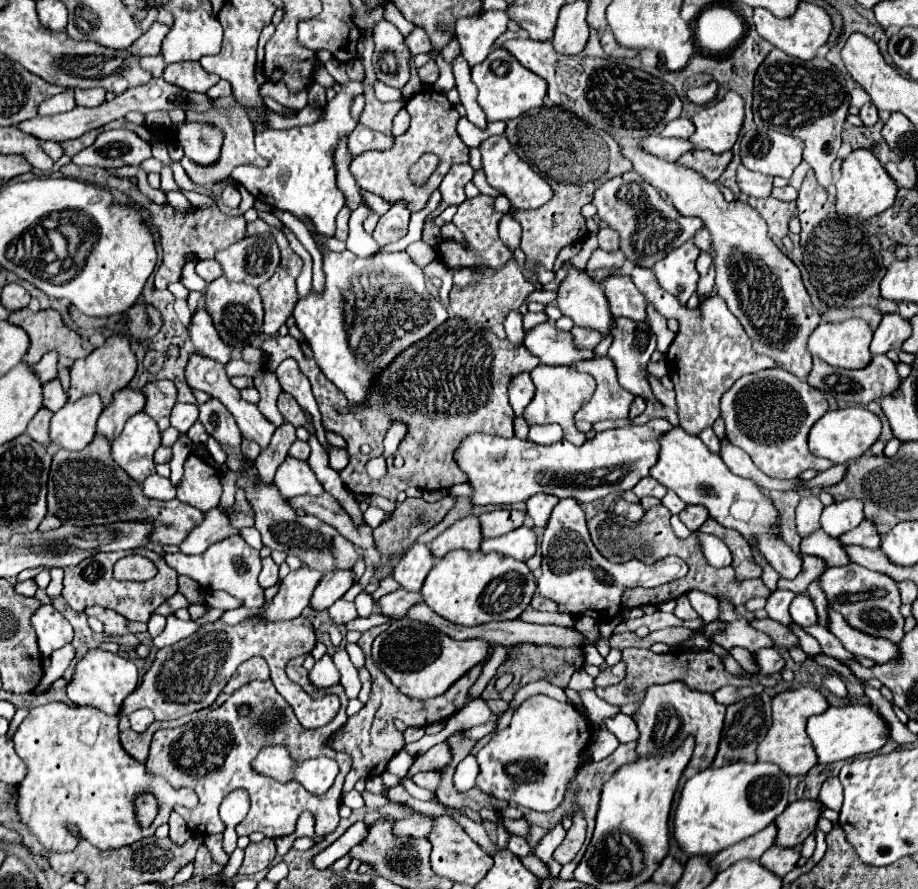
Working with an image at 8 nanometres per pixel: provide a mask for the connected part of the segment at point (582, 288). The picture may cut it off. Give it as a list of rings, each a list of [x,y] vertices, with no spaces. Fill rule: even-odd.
[[[564,264],[568,272],[566,280],[558,288],[558,308],[564,316],[570,316],[576,326],[588,326],[604,336],[610,334],[612,314],[608,308],[608,300],[598,282],[590,280],[586,272],[570,268]]]

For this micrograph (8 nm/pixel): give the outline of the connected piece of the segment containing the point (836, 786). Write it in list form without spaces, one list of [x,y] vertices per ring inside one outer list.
[[[830,778],[822,784],[820,800],[826,808],[840,812],[840,808],[842,808],[842,784],[838,778]]]

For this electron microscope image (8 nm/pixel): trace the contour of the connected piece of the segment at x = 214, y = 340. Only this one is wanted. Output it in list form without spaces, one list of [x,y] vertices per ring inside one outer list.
[[[196,310],[196,314],[190,320],[190,326],[188,326],[188,336],[190,336],[194,348],[198,352],[202,352],[202,356],[218,360],[220,364],[230,362],[232,348],[226,342],[222,342],[222,338],[214,330],[210,314],[206,310]]]

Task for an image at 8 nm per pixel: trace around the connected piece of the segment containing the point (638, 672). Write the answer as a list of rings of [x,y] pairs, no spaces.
[[[626,648],[622,650],[622,661],[626,662],[626,678],[610,688],[594,688],[594,692],[598,694],[598,698],[614,704],[614,706],[622,706],[628,702],[640,702],[646,688],[652,684],[666,684],[672,680],[682,680],[688,684],[688,688],[692,690],[700,690],[700,692],[716,692],[718,688],[732,684],[732,686],[742,686],[744,680],[732,676],[726,672],[722,660],[712,652],[712,650],[704,650],[704,652],[678,652],[678,654],[654,654],[652,650],[642,650],[642,648]]]

